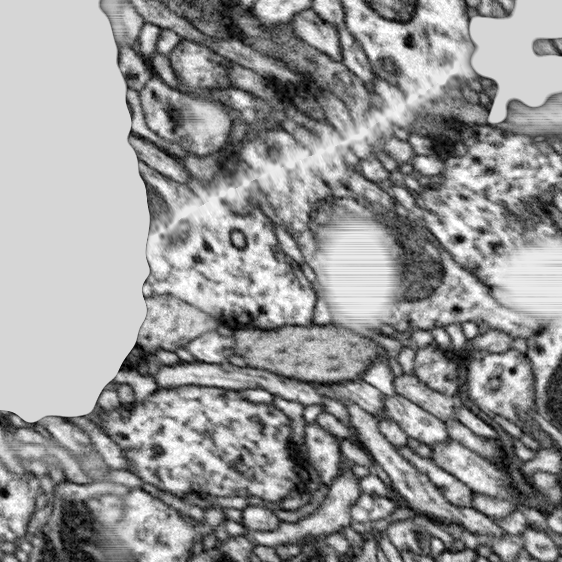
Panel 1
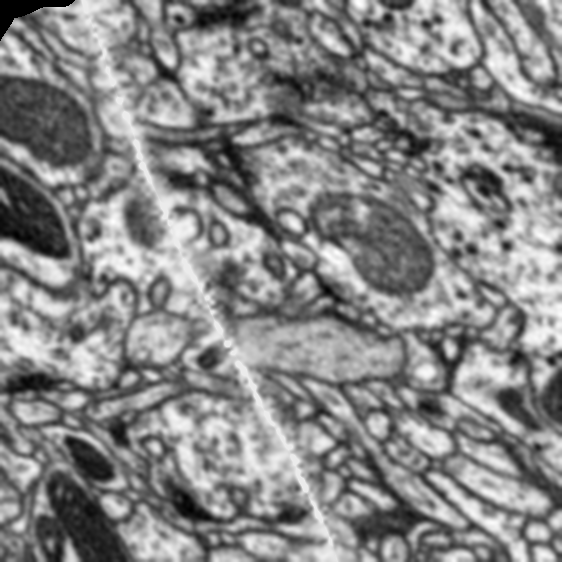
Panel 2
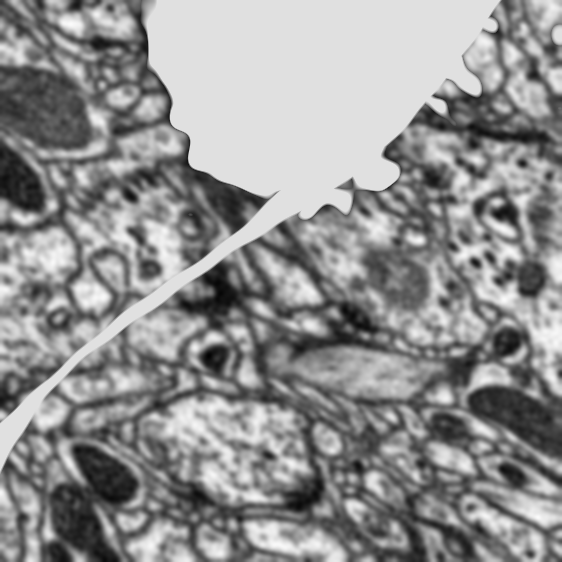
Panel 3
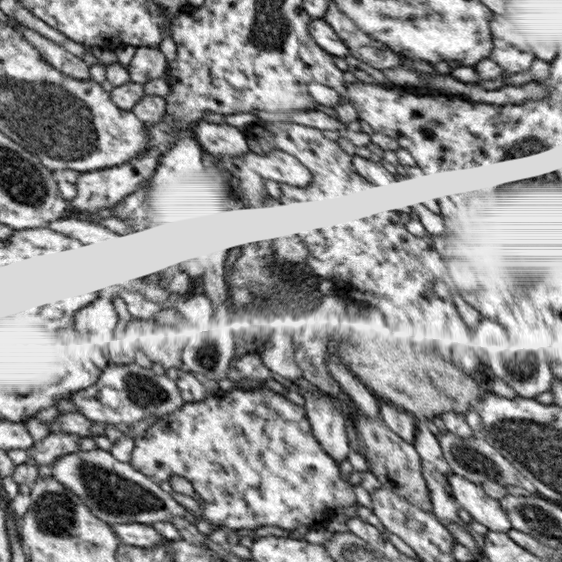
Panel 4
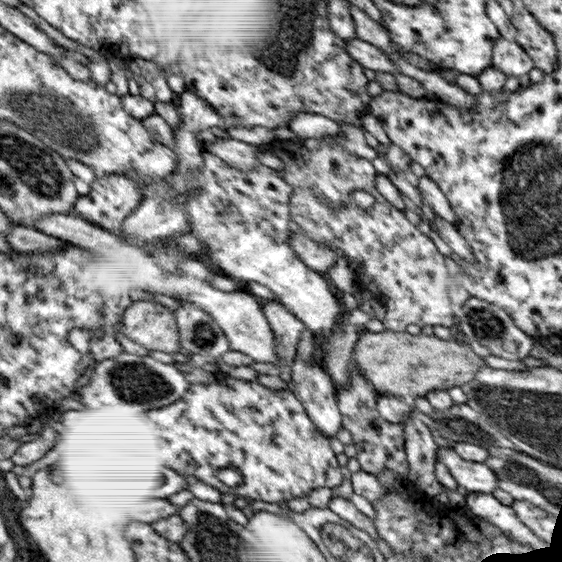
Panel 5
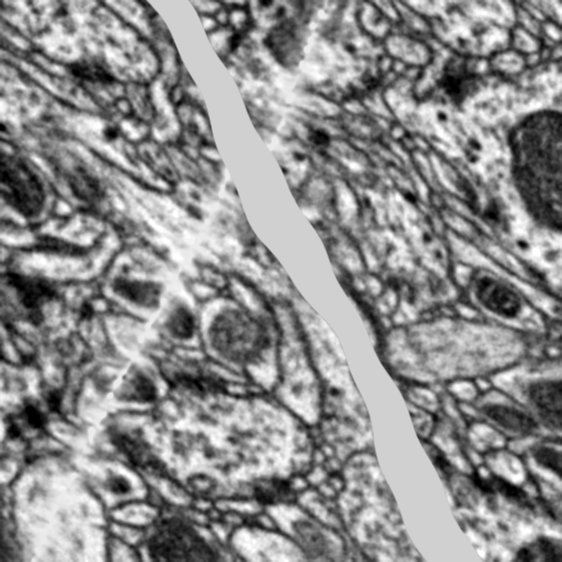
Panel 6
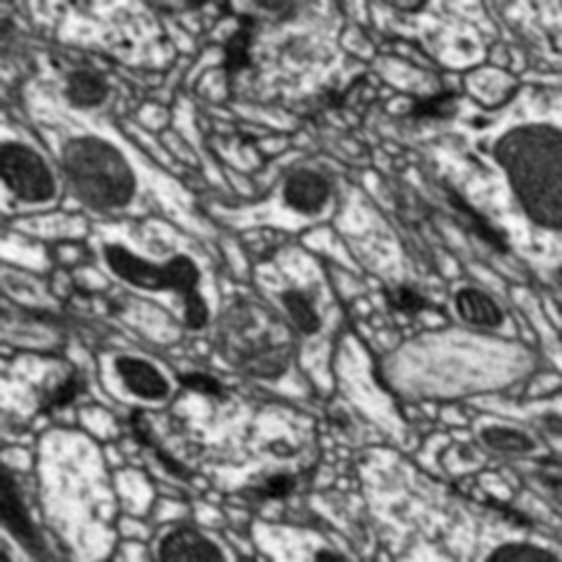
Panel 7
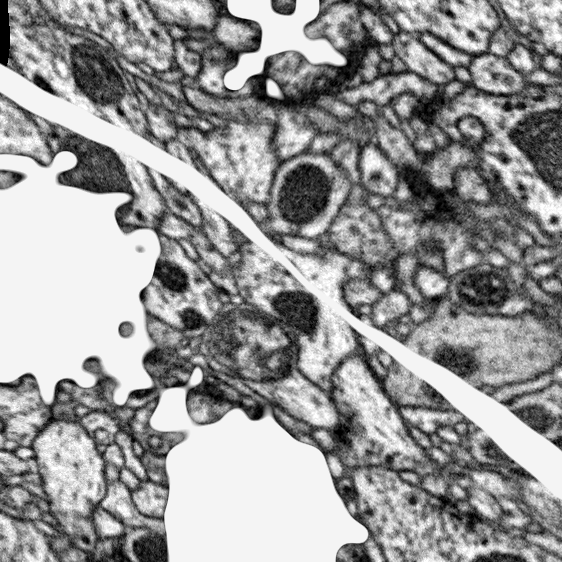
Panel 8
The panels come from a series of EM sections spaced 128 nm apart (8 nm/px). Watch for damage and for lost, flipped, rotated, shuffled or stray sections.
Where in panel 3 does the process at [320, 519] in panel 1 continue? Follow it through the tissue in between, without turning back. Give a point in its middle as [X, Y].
[211, 544]

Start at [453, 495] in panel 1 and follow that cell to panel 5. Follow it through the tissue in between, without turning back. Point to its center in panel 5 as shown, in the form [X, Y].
[487, 507]

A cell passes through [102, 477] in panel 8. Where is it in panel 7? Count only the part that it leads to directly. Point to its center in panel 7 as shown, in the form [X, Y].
[78, 503]

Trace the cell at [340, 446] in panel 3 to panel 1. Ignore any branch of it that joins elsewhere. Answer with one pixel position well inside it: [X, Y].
[324, 450]

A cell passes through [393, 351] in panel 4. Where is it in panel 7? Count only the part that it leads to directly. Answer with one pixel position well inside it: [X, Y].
[438, 365]

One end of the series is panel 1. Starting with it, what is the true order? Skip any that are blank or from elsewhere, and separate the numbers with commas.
1, 2, 3, 4, 5, 6, 7, 8

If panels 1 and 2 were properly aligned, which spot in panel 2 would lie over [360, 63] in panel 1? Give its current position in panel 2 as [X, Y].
[359, 52]

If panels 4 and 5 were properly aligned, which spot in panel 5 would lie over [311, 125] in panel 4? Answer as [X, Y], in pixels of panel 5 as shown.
[330, 139]

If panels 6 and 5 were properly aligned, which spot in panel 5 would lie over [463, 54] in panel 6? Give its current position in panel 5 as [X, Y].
[446, 68]

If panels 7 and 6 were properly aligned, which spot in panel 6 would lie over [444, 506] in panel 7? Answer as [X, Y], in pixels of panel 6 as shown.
[465, 488]

